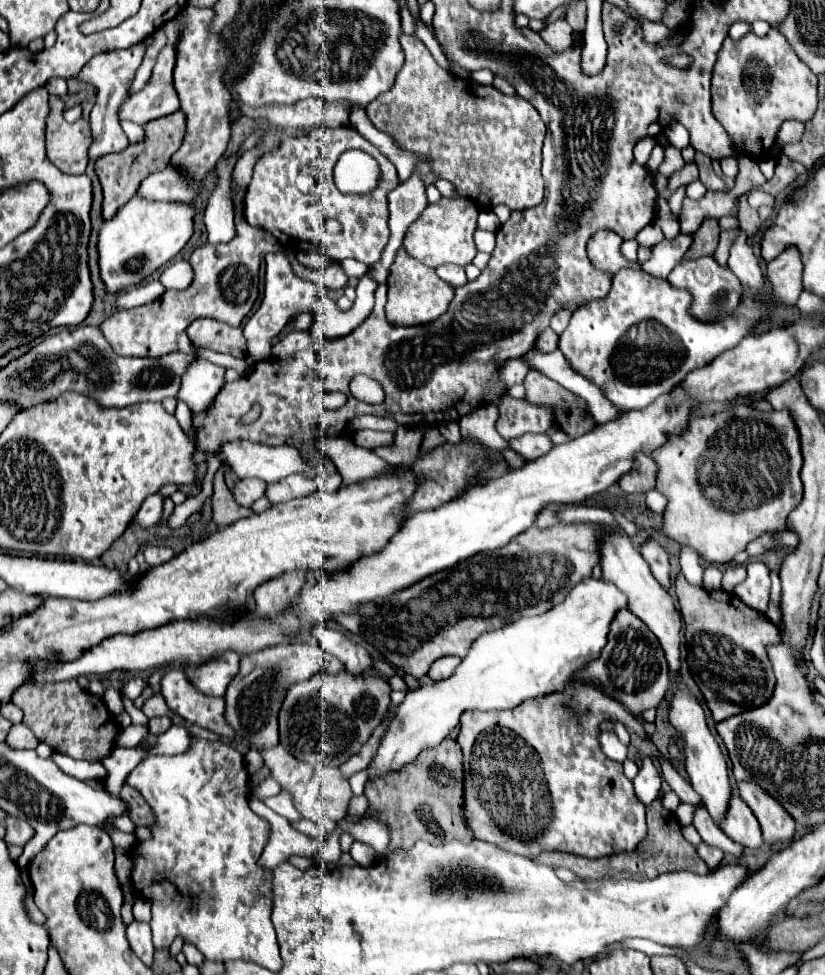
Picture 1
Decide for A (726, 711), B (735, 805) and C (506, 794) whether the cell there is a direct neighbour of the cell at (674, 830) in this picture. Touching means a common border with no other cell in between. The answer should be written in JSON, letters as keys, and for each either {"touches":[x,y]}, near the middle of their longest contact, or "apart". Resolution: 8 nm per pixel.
{"A":"apart","B":"apart","C":{"touches":[646,827]}}

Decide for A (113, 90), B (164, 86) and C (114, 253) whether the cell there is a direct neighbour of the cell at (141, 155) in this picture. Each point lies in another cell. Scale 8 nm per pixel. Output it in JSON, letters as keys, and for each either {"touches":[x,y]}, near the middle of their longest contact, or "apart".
{"A":{"touches":[113,152]},"B":{"touches":[161,116]},"C":{"touches":[121,207]}}

